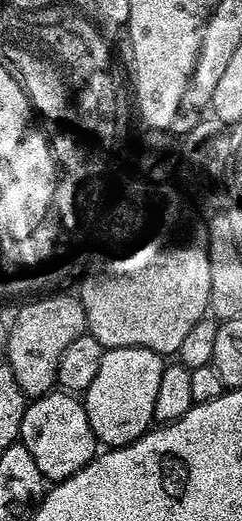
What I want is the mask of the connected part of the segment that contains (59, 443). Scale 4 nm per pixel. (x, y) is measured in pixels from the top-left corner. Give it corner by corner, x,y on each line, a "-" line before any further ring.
60,388
32,399
26,405
19,440
27,452
31,452
39,472
43,472
49,484
67,480
99,453
99,443
95,432
91,432
91,420
87,420
84,401

